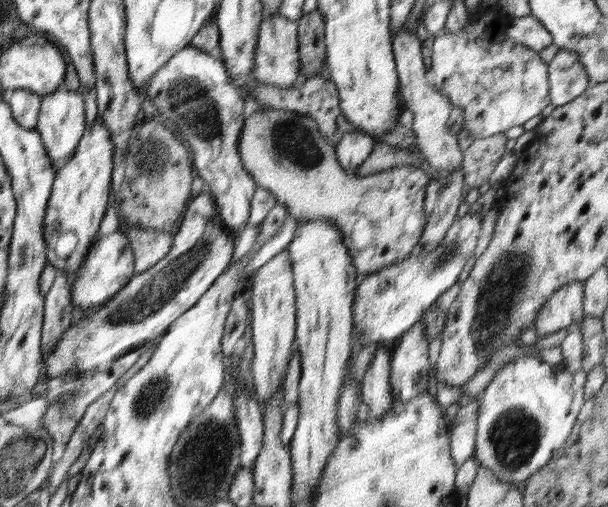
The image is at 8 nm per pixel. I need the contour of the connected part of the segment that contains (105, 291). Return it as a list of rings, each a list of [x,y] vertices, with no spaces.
[[[116,231],[101,237],[97,247],[89,249],[81,269],[73,276],[71,282],[71,301],[73,306],[94,310],[107,304],[120,289],[123,289],[134,273],[135,259],[128,237]]]

